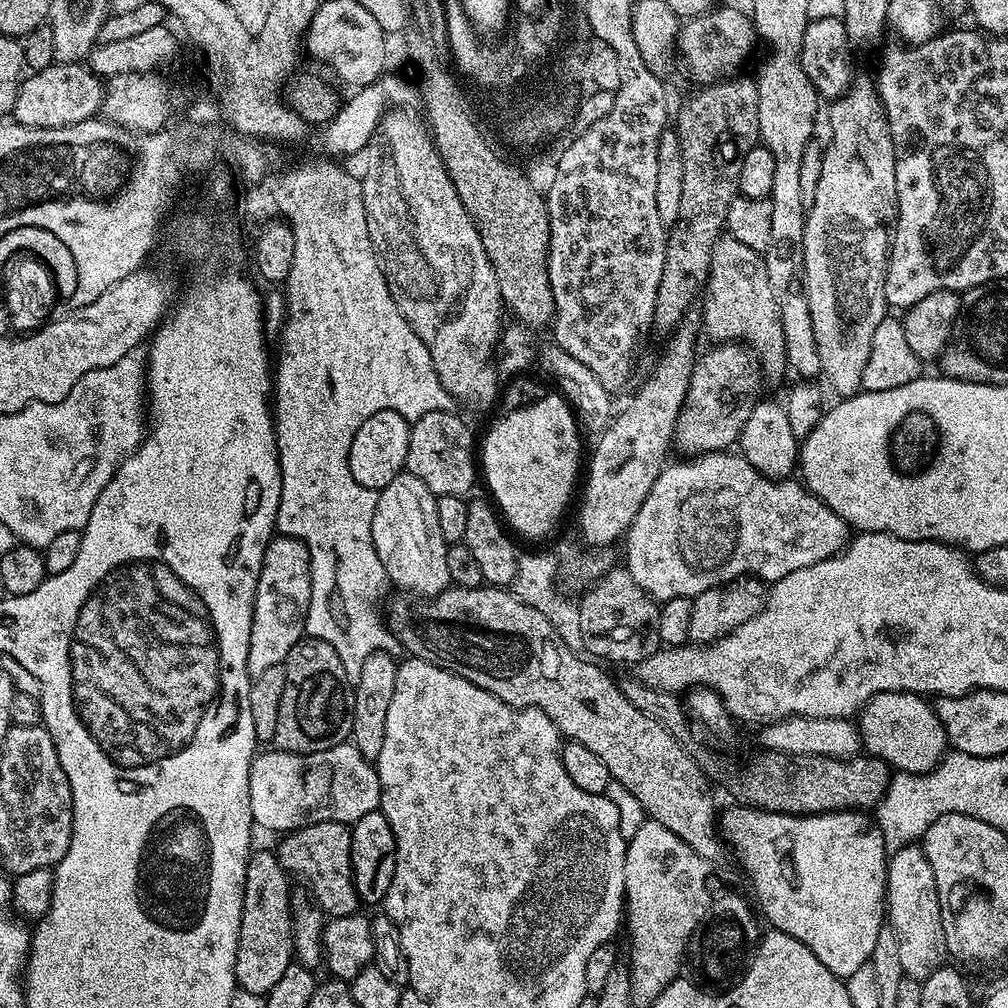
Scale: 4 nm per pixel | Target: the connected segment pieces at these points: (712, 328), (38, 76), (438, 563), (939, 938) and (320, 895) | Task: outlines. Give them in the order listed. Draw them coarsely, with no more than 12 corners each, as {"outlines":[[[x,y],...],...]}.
{"outlines":[[[716,241],[702,332],[789,371],[761,253]],[[83,63],[23,77],[11,115],[31,128],[93,119],[104,84]],[[405,470],[379,489],[374,550],[416,598],[450,586],[436,498]],[[913,842],[888,858],[886,924],[905,977],[949,959],[936,875]],[[324,820],[289,831],[281,866],[304,876],[325,917],[354,916],[352,830]]]}

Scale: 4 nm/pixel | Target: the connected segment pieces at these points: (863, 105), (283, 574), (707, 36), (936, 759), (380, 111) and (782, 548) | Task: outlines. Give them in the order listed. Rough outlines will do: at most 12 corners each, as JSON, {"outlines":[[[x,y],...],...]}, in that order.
{"outlines":[[[857,75],[804,218],[823,379],[861,391],[896,223],[880,93]],[[273,535],[252,607],[248,675],[305,639],[310,554]],[[732,6],[687,19],[677,53],[701,85],[725,79],[758,44]],[[879,692],[858,713],[863,751],[924,774],[949,751],[925,697]],[[385,74],[323,125],[329,157],[355,157],[391,106],[412,106],[415,83]],[[732,450],[669,463],[626,533],[657,602],[839,556],[847,522]]]}

